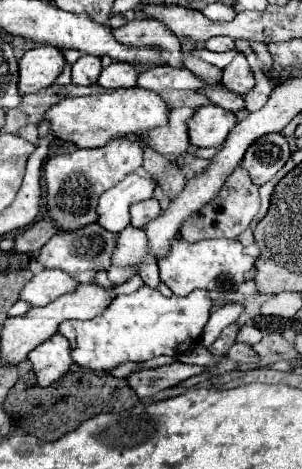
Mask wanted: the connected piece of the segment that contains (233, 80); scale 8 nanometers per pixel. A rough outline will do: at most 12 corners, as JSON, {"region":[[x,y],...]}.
{"region":[[246,57],[224,67],[222,83],[240,95],[254,89]]}

